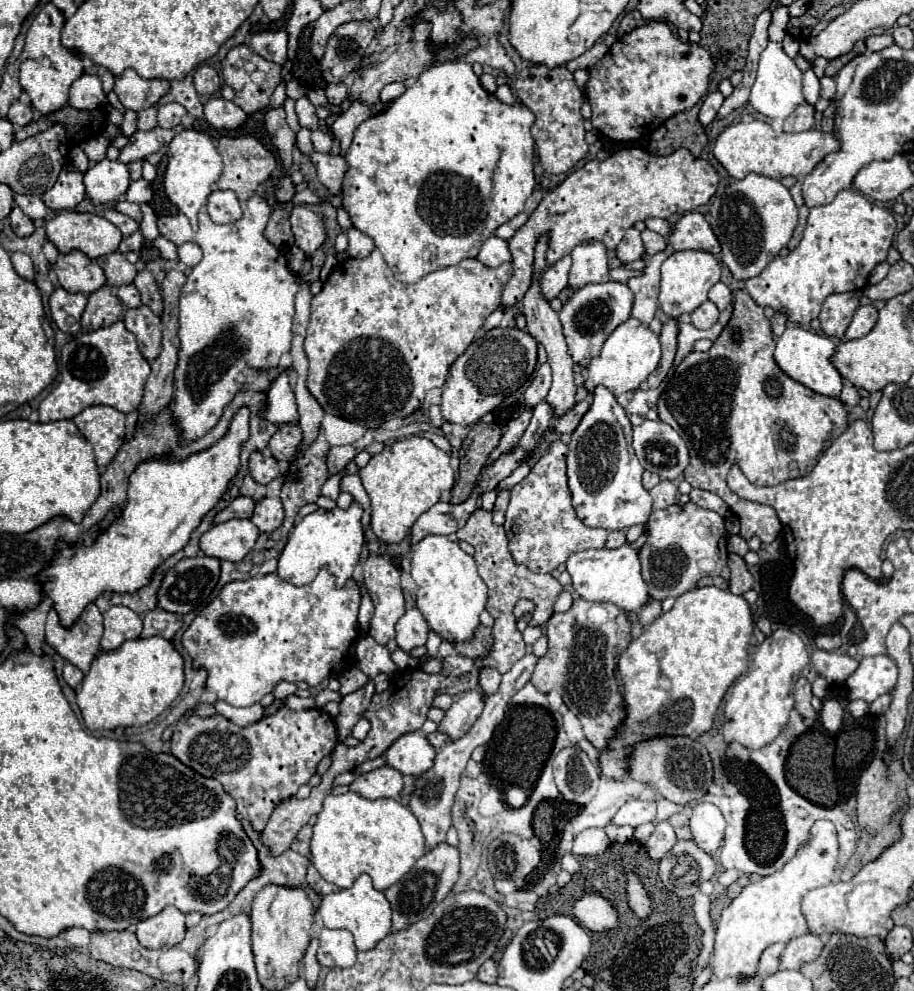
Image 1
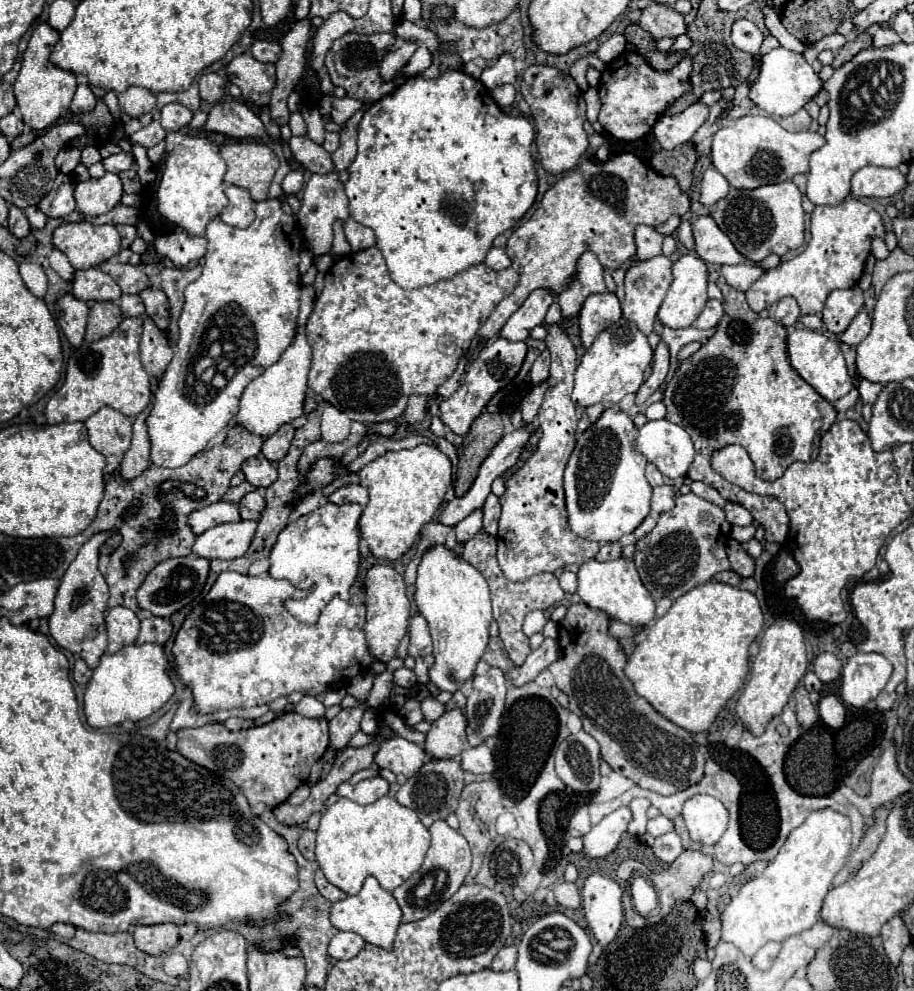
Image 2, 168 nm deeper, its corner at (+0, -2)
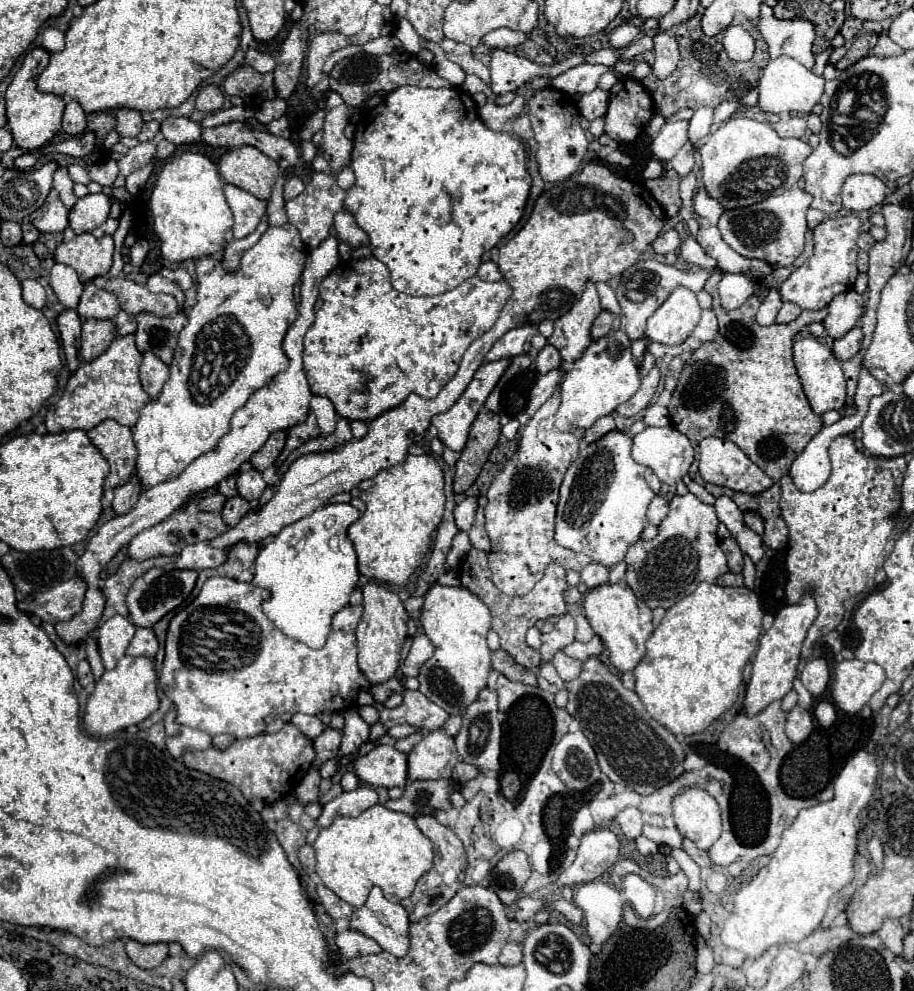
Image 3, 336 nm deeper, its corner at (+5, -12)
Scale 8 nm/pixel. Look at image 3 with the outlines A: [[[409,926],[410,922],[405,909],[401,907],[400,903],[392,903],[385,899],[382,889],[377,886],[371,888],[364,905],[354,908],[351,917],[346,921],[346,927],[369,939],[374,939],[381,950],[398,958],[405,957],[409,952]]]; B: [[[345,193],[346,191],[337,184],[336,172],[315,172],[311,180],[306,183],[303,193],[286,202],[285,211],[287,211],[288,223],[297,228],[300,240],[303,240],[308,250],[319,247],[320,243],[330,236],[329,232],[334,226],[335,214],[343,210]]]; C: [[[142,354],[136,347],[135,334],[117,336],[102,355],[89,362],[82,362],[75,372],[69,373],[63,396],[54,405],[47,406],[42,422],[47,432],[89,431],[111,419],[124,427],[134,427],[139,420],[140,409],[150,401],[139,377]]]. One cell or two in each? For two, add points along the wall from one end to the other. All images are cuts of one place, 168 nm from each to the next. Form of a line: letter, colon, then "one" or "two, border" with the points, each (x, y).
A: one
B: one
C: one

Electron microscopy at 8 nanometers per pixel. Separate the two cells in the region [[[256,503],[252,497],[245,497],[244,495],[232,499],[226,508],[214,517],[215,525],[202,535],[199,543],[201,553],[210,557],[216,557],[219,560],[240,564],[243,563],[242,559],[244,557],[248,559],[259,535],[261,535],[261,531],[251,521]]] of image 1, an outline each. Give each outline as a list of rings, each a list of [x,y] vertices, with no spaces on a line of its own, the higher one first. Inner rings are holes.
[[[240,495],[226,506],[226,508],[214,517],[214,523],[224,523],[230,519],[251,519],[256,507],[256,501],[252,497]]]
[[[230,519],[224,523],[215,524],[206,531],[200,539],[201,553],[219,560],[242,564],[242,559],[250,557],[261,531],[252,523],[251,519]]]

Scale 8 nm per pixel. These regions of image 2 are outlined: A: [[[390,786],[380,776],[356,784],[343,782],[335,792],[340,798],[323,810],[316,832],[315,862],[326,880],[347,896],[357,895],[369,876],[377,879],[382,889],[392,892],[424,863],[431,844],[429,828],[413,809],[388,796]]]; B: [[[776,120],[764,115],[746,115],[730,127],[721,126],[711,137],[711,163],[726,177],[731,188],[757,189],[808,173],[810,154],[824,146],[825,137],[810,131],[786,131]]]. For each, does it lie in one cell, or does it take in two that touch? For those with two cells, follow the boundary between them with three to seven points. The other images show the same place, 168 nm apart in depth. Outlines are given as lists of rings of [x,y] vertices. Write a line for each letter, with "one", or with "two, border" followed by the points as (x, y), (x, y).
A: two, border (387, 794), (368, 804), (360, 804), (349, 798), (340, 798)
B: one

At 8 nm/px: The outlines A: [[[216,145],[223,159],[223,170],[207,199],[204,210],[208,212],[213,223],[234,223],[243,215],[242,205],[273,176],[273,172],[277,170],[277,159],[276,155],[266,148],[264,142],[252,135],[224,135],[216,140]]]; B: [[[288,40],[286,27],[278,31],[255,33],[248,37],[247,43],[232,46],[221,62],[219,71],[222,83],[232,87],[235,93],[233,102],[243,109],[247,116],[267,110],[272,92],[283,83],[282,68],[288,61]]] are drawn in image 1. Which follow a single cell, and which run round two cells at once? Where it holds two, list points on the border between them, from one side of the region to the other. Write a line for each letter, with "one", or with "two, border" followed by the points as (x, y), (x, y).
A: two, border (214, 188), (231, 190), (242, 204)
B: two, border (247, 42), (247, 45), (257, 54), (269, 61), (275, 62), (281, 68)

